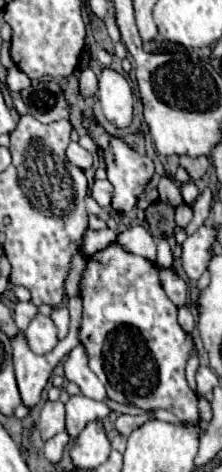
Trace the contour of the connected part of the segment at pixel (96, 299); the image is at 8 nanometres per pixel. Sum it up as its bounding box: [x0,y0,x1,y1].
[80,244,198,420]

